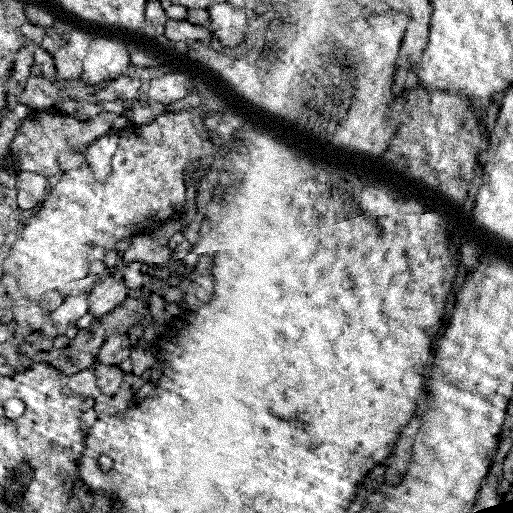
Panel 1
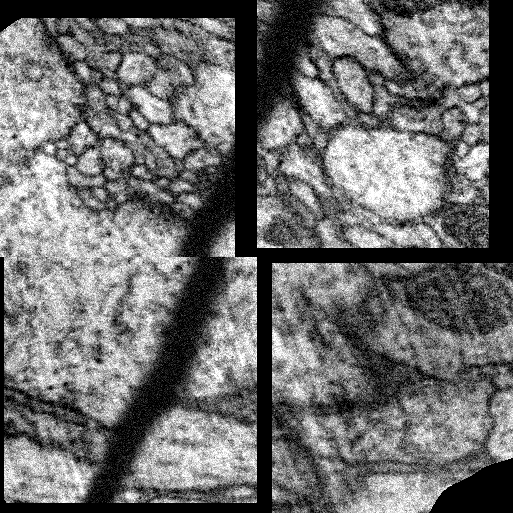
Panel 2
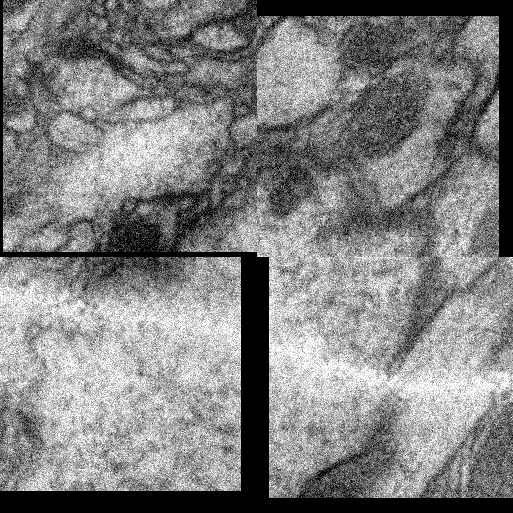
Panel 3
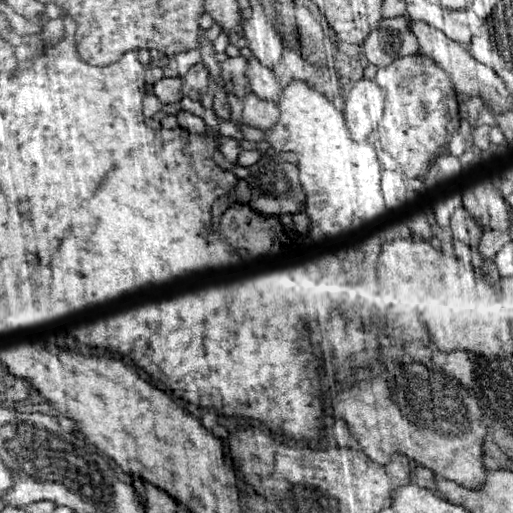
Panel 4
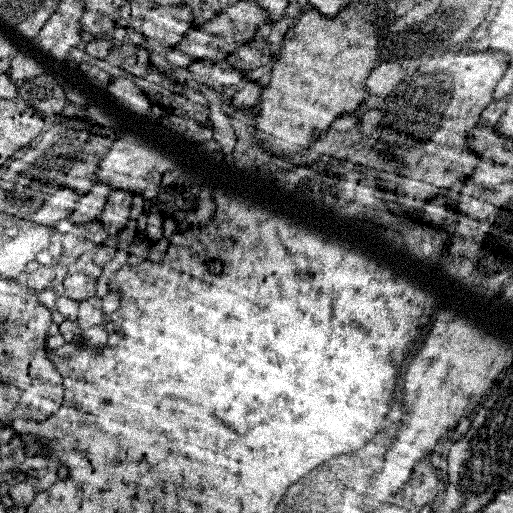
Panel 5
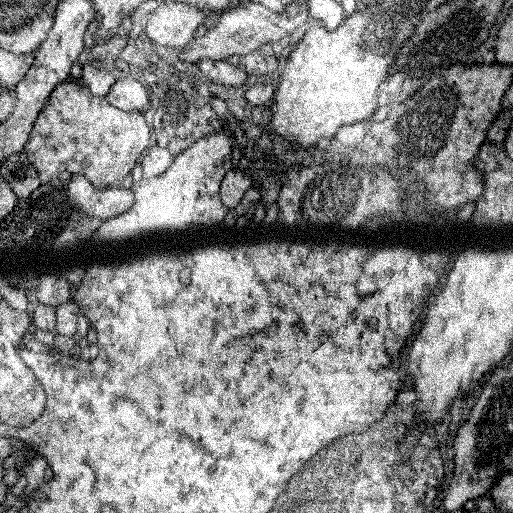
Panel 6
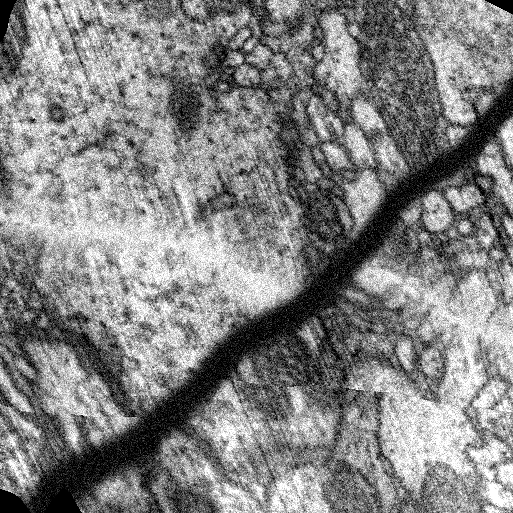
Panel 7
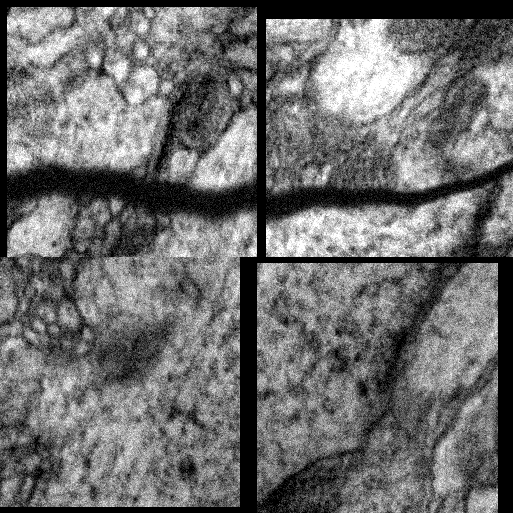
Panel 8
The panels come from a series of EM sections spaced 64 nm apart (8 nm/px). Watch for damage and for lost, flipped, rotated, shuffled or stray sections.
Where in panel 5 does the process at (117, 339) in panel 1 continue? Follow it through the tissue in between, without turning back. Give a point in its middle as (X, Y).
(78, 286)

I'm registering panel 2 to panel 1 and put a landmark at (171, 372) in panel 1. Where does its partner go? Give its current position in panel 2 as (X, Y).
(118, 220)

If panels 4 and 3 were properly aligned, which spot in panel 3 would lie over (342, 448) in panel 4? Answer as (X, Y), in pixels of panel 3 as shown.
(440, 195)

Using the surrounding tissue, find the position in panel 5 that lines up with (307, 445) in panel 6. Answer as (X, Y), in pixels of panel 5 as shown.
(305, 460)

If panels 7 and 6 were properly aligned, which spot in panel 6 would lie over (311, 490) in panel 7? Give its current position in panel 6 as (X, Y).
(445, 156)

